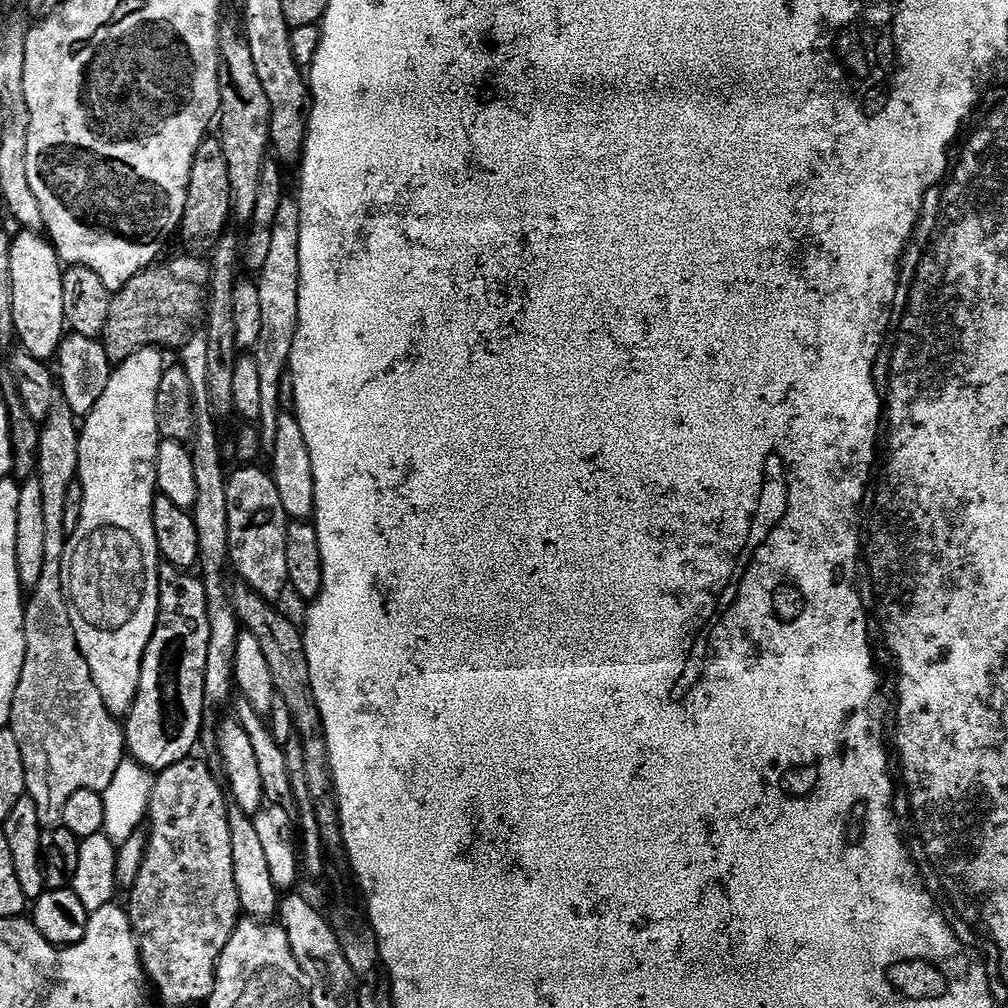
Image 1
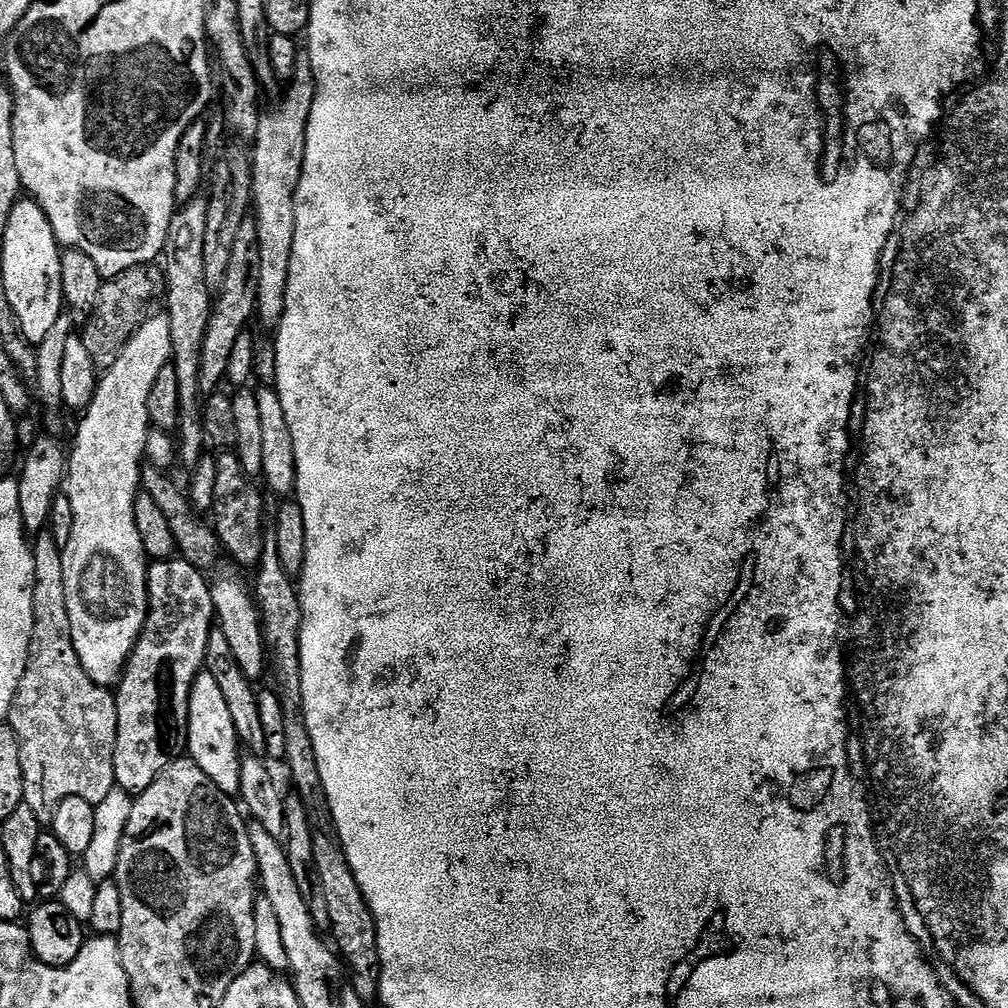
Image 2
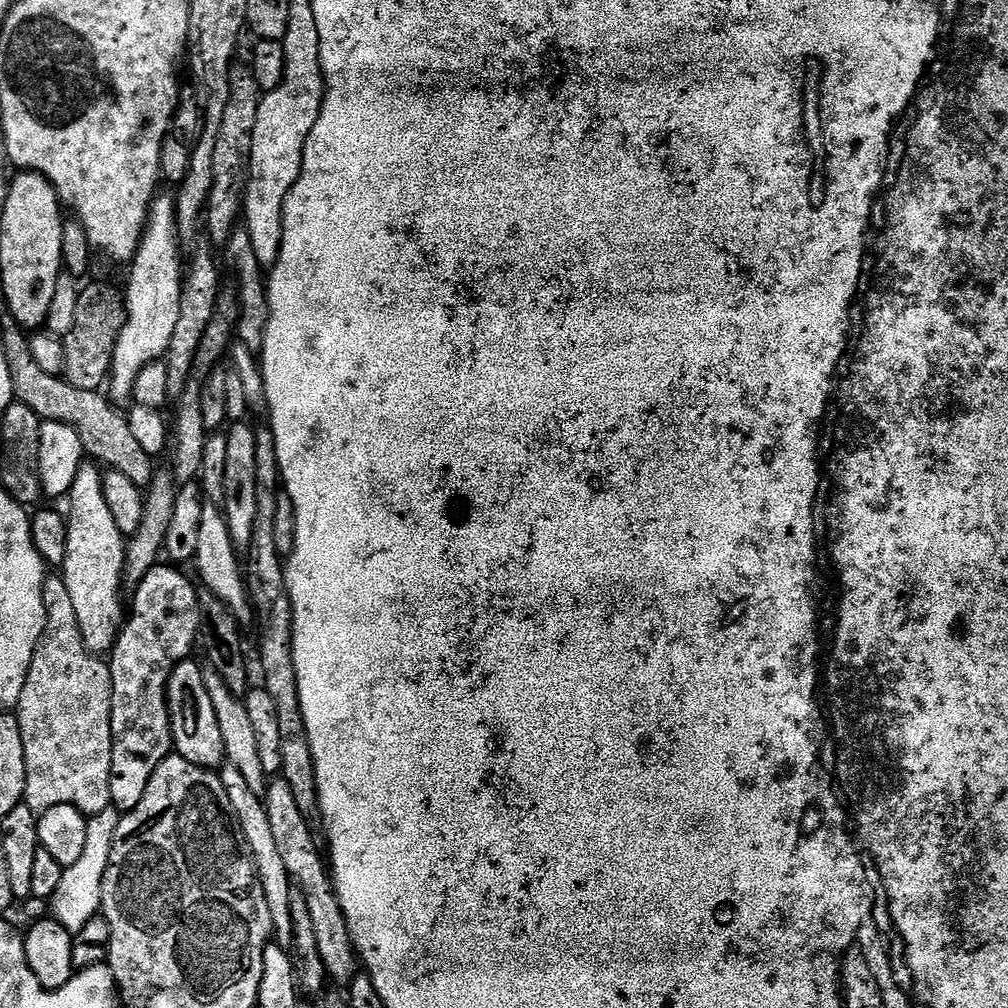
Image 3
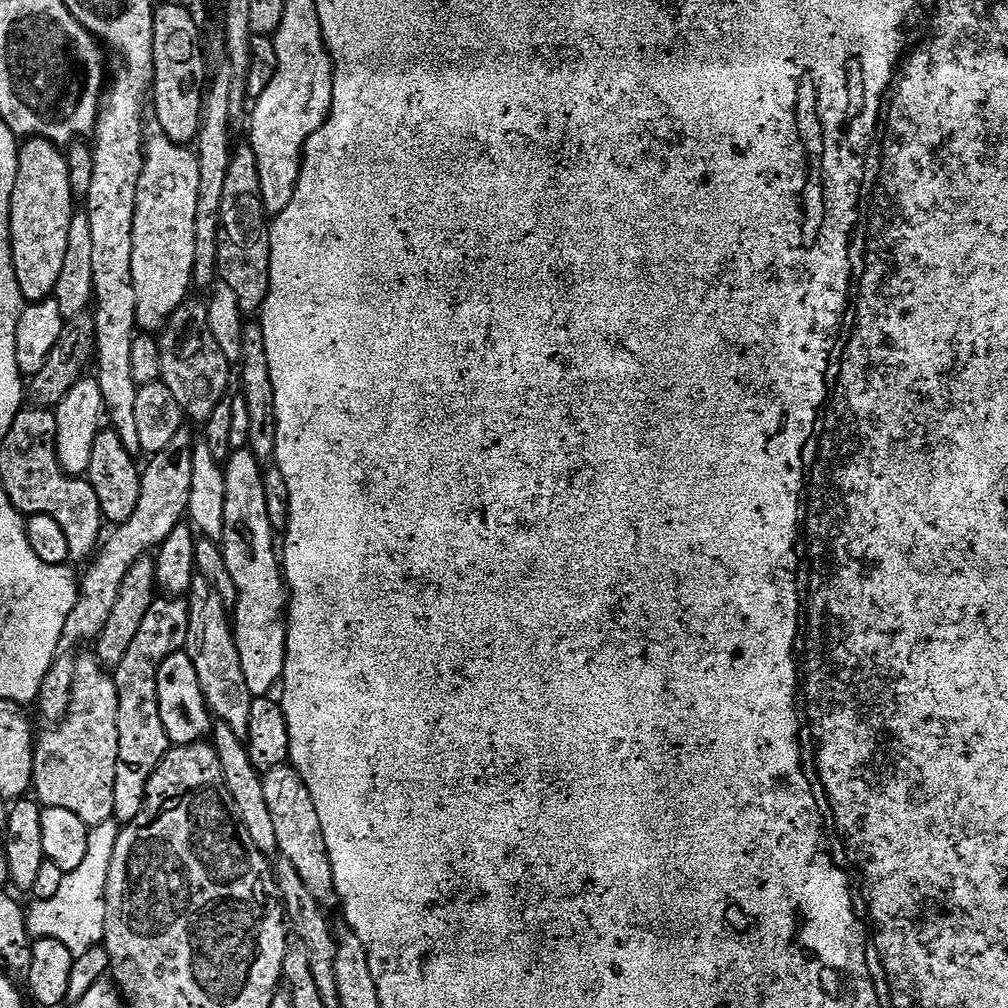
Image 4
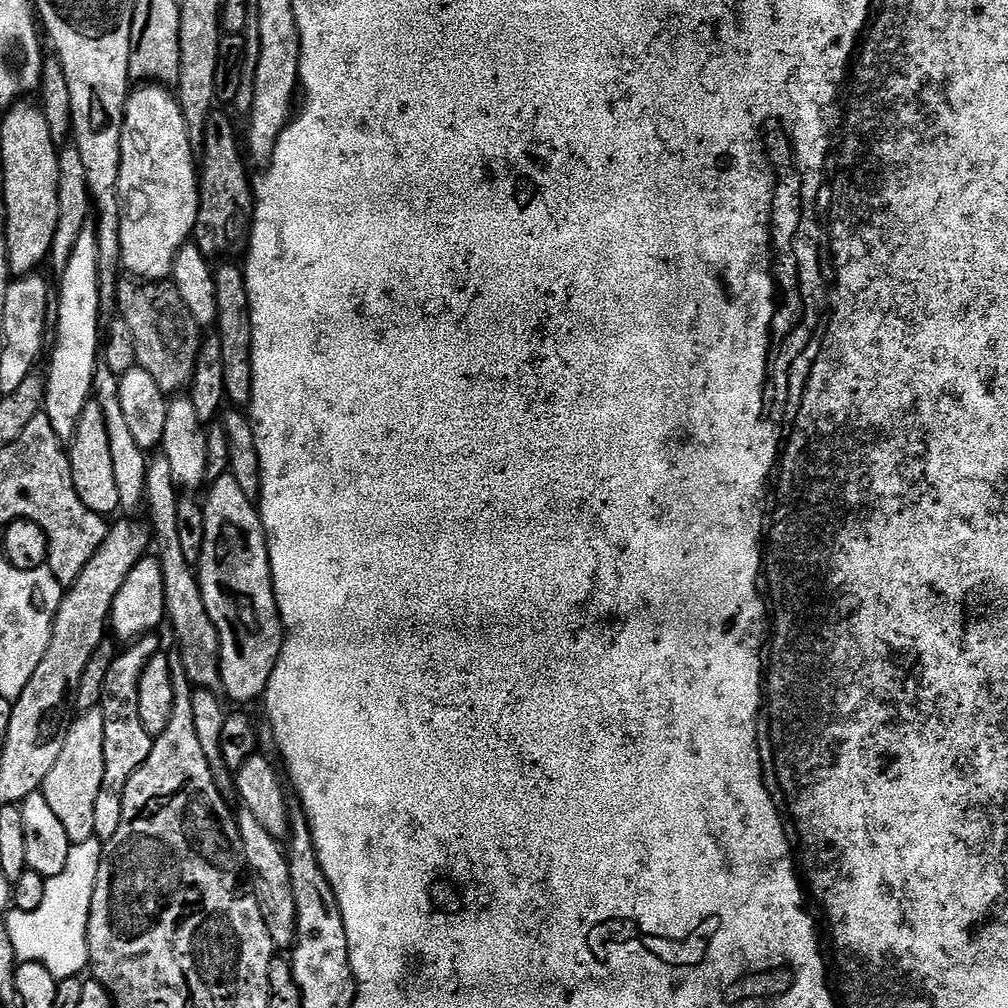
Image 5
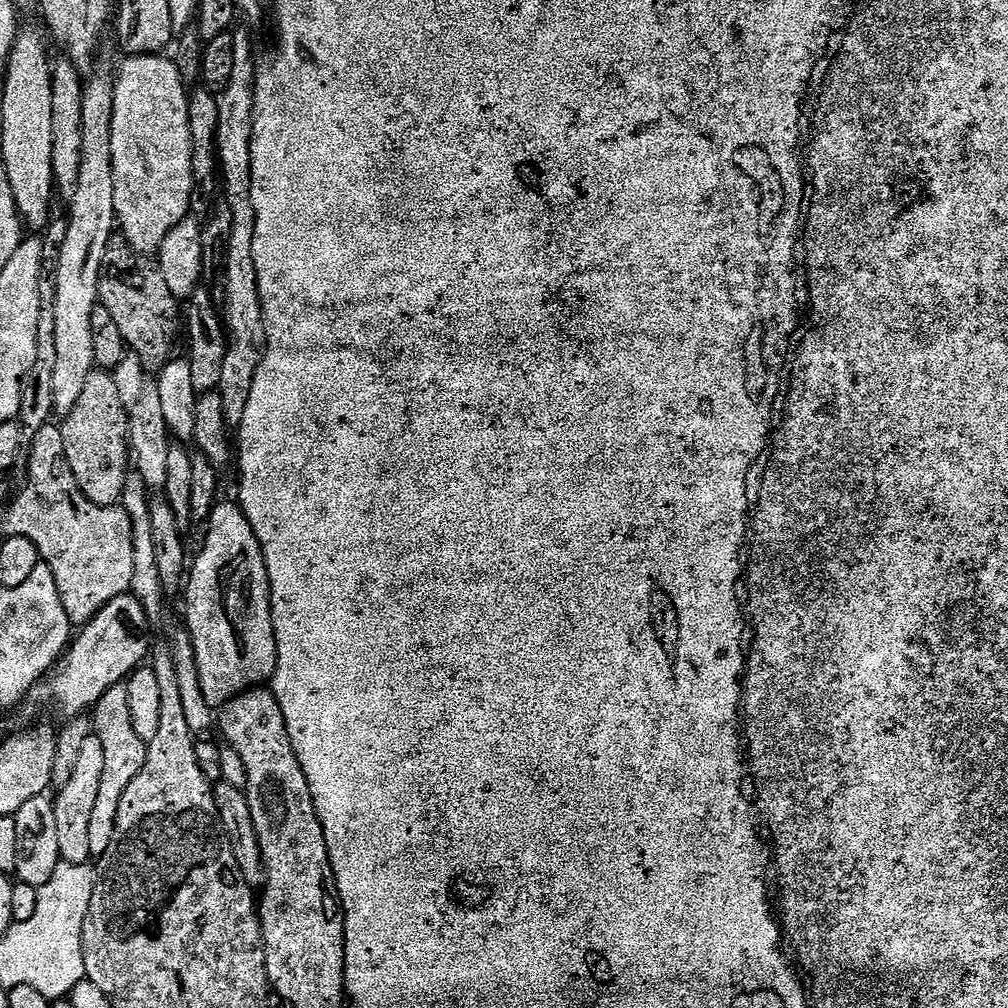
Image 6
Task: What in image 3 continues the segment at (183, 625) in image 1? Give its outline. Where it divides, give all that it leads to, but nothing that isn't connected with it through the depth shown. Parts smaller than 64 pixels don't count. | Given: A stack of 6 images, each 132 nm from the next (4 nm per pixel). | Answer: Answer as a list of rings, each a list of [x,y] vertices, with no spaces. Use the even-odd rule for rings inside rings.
[[[157,566],[150,569],[149,573],[142,578],[141,582],[130,596],[130,615],[125,619],[120,635],[116,637],[116,644],[110,653],[110,667],[112,670],[112,773],[110,774],[110,798],[112,799],[111,807],[117,812],[123,814],[134,810],[134,806],[138,806],[138,802],[142,802],[142,794],[146,794],[146,786],[150,786],[150,778],[163,760],[173,755],[174,745],[172,742],[172,719],[168,713],[168,679],[180,663],[189,659],[193,655],[192,647],[196,644],[196,635],[200,632],[200,624],[202,625],[202,615],[199,606],[199,591],[197,585],[188,581],[188,576],[179,567],[170,566],[172,568],[163,568]]]

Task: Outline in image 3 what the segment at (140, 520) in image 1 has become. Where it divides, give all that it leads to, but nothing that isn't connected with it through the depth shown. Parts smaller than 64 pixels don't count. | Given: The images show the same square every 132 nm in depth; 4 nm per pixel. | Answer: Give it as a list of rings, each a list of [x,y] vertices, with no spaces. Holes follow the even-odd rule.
[[[157,195],[148,212],[148,226],[144,237],[140,239],[140,248],[136,257],[130,261],[132,273],[128,276],[128,292],[126,288],[126,319],[116,339],[116,349],[112,355],[112,371],[106,384],[106,392],[113,401],[126,402],[132,400],[134,381],[138,378],[142,366],[161,359],[170,346],[174,326],[177,325],[179,312],[179,296],[182,281],[182,264],[180,268],[180,244],[176,231],[176,202],[171,195]],[[85,462],[80,465],[78,478],[74,478],[74,486],[66,497],[66,503],[69,504],[69,508],[66,508],[68,545],[62,565],[66,590],[70,590],[70,599],[74,601],[74,614],[78,614],[78,630],[82,630],[82,638],[86,646],[94,653],[108,654],[116,644],[116,637],[120,635],[126,619],[126,600],[125,597],[124,600],[120,597],[126,537],[118,530],[118,522],[114,522],[114,514],[106,504],[104,478],[101,469],[95,463]]]

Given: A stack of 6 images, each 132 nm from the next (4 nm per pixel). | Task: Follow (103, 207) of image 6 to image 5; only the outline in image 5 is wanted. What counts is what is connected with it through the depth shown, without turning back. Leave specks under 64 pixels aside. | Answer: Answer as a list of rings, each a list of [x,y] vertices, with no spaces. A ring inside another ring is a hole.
[[[86,227],[82,234],[78,234],[78,242],[74,242],[74,254],[70,254],[70,262],[59,280],[60,305],[58,322],[54,326],[56,345],[52,348],[52,365],[46,371],[42,410],[50,418],[50,426],[54,426],[54,434],[58,434],[60,440],[70,442],[76,437],[82,410],[93,399],[92,379],[96,377],[98,353],[102,348],[100,267],[95,227]]]

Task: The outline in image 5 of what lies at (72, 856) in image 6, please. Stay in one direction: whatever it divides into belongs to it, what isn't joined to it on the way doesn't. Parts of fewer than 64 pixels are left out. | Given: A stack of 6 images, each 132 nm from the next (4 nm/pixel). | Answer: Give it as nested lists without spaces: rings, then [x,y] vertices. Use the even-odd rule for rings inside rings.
[[[99,707],[79,713],[67,725],[63,742],[62,754],[58,754],[58,762],[54,762],[50,774],[46,774],[42,791],[46,802],[54,809],[54,815],[61,820],[66,838],[70,838],[72,844],[81,844],[96,835],[94,810],[106,774],[106,722]]]

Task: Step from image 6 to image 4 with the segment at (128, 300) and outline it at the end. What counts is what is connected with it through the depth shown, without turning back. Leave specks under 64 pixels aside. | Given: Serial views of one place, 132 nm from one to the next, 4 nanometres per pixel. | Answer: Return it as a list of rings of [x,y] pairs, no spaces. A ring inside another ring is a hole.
[[[193,298],[185,299],[164,321],[158,332],[158,345],[162,363],[159,383],[170,390],[174,402],[178,402],[181,413],[192,420],[207,422],[210,414],[224,399],[228,388],[230,362],[218,350],[214,334],[210,334],[207,303],[200,304]]]

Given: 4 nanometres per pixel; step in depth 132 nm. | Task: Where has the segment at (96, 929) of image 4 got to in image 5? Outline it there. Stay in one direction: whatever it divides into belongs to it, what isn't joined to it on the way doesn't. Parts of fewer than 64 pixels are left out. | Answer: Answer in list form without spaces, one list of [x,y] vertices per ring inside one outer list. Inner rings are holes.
[[[95,838],[73,844],[70,858],[66,858],[66,871],[45,879],[46,898],[42,898],[42,906],[33,912],[12,910],[7,913],[8,933],[17,961],[26,964],[38,962],[46,966],[57,982],[80,976],[83,968],[85,971],[89,967],[88,919],[92,909],[92,890],[88,883],[94,870],[100,867],[101,851],[101,841]]]

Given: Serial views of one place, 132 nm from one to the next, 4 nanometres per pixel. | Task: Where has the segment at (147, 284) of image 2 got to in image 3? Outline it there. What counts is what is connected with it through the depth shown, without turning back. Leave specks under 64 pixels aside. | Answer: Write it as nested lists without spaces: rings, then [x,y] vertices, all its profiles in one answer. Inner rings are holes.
[[[92,284],[81,287],[78,298],[78,314],[74,314],[74,326],[62,337],[64,342],[64,379],[78,390],[101,391],[112,371],[112,355],[116,339],[126,319],[126,300],[112,284]]]

